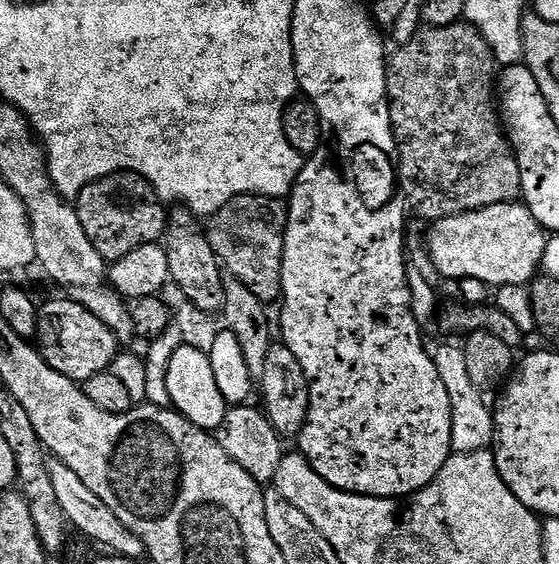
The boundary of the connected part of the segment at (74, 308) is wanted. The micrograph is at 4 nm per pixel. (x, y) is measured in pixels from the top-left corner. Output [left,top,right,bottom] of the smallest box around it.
[35,298,121,385]

